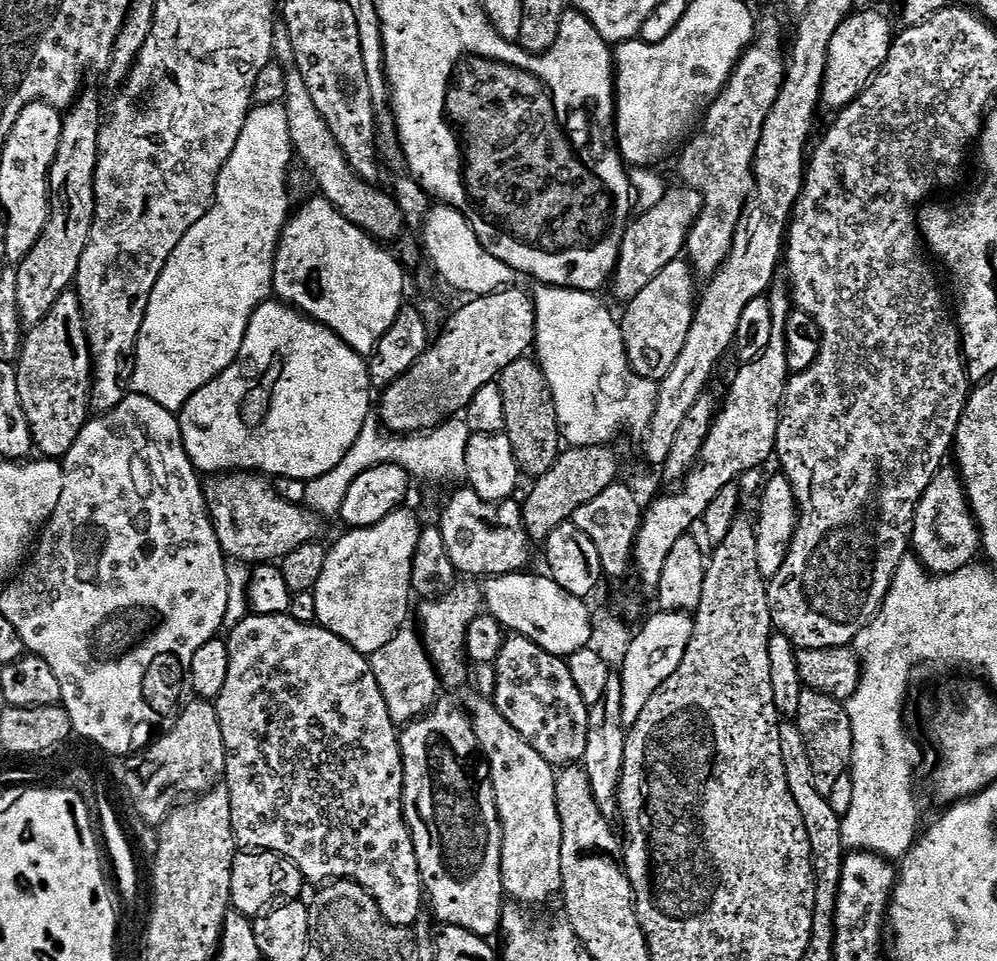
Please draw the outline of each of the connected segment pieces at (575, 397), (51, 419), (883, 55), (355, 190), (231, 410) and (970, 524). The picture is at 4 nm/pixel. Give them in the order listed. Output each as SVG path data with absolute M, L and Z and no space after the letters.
M539 285L532 292L535 302L537 363L550 382L554 394L555 414L563 441L569 447L589 448L609 445L622 430L638 436L645 435L657 410L659 383L642 378L632 368L621 323L598 300L595 293L575 291L572 288Z
M75 291L63 292L54 302L54 310L25 335L15 370L18 398L26 410L26 422L30 422L35 451L41 457L63 461L90 419L92 394L92 351Z
M868 8L865 12L856 10L847 16L842 26L834 30L834 38L830 38L830 54L826 58L826 74L820 95L823 107L839 110L853 104L886 62L893 39L894 31L886 13Z
M295 66L287 69L286 76L286 96L282 101L286 110L286 118L290 120L290 138L292 139L292 151L295 159L304 163L306 171L312 175L314 183L320 187L319 195L323 199L329 200L340 211L344 217L350 222L354 222L354 226L363 228L373 240L377 242L388 242L384 240L396 240L403 232L406 232L404 223L404 215L402 210L396 204L396 197L387 191L379 192L375 187L375 183L363 180L361 176L357 176L348 164L342 154L342 150L338 146L338 142L334 138L334 134L330 130L330 126L322 118L322 114L318 114L318 106L314 106L314 98L310 98L310 90L306 90L306 82L302 78L302 74Z
M275 299L265 300L254 310L254 314L246 326L246 338L242 338L242 350L238 350L238 358L234 358L234 362L230 362L230 366L226 366L226 370L222 370L222 374L218 374L209 384L202 386L202 390L198 390L198 394L191 396L186 402L186 406L178 413L182 442L190 462L201 474L255 472L268 478L280 476L300 479L305 482L318 478L322 474L330 474L330 470L334 470L334 466L338 466L338 462L342 462L342 458L346 458L346 450L350 450L350 446L354 446L354 442L358 442L358 434L362 434L362 426L370 419L371 412L368 411L371 408L373 411L374 389L368 373L369 367L369 361L365 357L359 356L350 345L342 342L342 338L338 338L338 334L334 334L326 326L317 324L316 321L308 319L304 313L296 311L289 305L281 304Z
M941 466L930 486L926 486L912 523L911 551L920 565L933 576L949 576L969 567L981 551L980 530L976 526L968 497L964 495L960 473L955 467L948 467Z

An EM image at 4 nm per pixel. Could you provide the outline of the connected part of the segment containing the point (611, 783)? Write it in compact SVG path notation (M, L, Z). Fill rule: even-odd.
M613 672L606 682L605 693L589 707L588 740L581 765L590 778L591 793L600 812L609 820L619 815L619 788L624 773L627 729L622 722L622 682L619 673Z

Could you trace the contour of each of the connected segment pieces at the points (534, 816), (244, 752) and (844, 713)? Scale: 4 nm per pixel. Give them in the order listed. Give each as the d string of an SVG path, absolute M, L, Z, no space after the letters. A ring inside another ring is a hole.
M472 694L466 703L466 711L472 717L476 731L476 742L487 766L494 790L494 802L502 826L502 882L504 895L509 901L521 906L544 904L561 895L562 882L562 822L556 801L557 769L552 766L533 746L527 744L518 731L502 716L489 697Z
M249 614L242 622L238 622L238 626L231 628L226 639L230 650L230 674L226 674L226 686L222 686L222 694L218 694L214 703L226 746L224 775L230 794L232 825L237 845L244 850L273 852L288 859L298 868L309 885L323 886L337 880L352 880L376 899L386 923L393 924L395 928L411 929L416 919L422 915L423 908L420 907L423 904L425 907L426 893L424 883L420 880L412 835L404 817L404 771L398 726L390 718L390 710L386 710L386 698L382 698L382 690L378 690L378 682L374 678L369 657L352 649L346 641L336 637L320 624L303 624L295 621L289 614Z
M804 690L800 693L798 714L794 717L794 723L798 730L802 730L802 738L806 738L806 750L810 750L810 766L814 766L814 782L822 795L828 797L834 782L842 775L849 774L851 766L854 734L848 709L841 701L826 694Z

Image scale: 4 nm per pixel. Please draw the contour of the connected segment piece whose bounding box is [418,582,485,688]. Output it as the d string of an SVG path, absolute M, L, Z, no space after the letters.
M457 583L456 587L438 600L424 600L420 608L420 626L418 632L423 639L424 649L429 659L442 673L445 685L456 688L464 680L466 653L464 643L474 621L482 615L485 607L484 594L479 587L472 584Z

